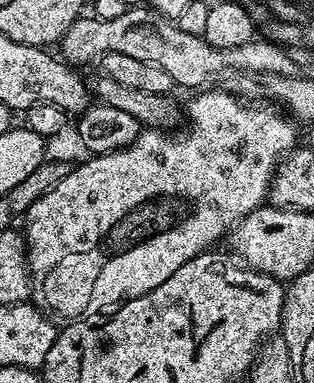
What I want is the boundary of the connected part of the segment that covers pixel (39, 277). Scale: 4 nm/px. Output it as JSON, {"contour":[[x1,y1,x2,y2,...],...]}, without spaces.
{"contour":[[213,90,198,91,194,95,197,97,189,104,189,120,193,123,189,132,181,132,178,136,172,136,172,131,169,130,143,130,125,148,114,152,93,154,88,157,89,161,86,164,78,163,73,172,67,174,63,182,59,182,59,186,43,194,43,198,39,198,29,207,29,211,23,217,23,223,25,223,23,244,27,249,29,279,33,281,31,300,38,308,54,317,66,316,64,319,69,322,82,318,93,318,106,310,116,309,127,300,134,300,155,290,155,286,163,286,163,282,167,282,167,278,171,278,171,274,175,274,175,270,179,270,183,262,191,262,200,252,210,251,216,245,213,243,221,235,222,239,240,220,247,214,251,214,251,210,260,208,266,203,269,183,273,172,277,169,277,161,284,153,292,152,298,143,297,132,293,129,294,121,286,118,276,107,268,103,257,102,254,103,257,105,252,108,249,105,252,103,238,98,232,91,229,91,230,93,209,91]]}

